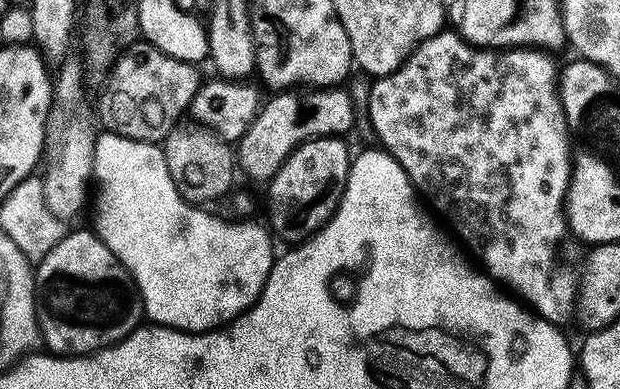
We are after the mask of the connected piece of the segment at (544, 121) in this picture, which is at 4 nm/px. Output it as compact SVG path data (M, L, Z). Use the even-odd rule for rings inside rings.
M444 30L433 34L428 40L422 40L413 51L408 54L401 67L393 70L387 76L378 77L367 96L367 116L371 119L371 128L380 140L382 151L399 163L401 170L411 180L411 184L424 197L435 203L435 208L443 212L445 219L451 223L450 231L458 237L464 245L468 244L479 255L478 263L482 265L488 276L498 282L504 289L510 290L524 305L530 306L544 320L556 326L564 326L577 316L577 301L579 298L579 282L581 279L581 244L567 226L565 201L567 187L571 185L573 171L573 137L567 127L563 100L559 96L560 65L550 51L538 48L479 48L470 44L460 36L458 31Z

